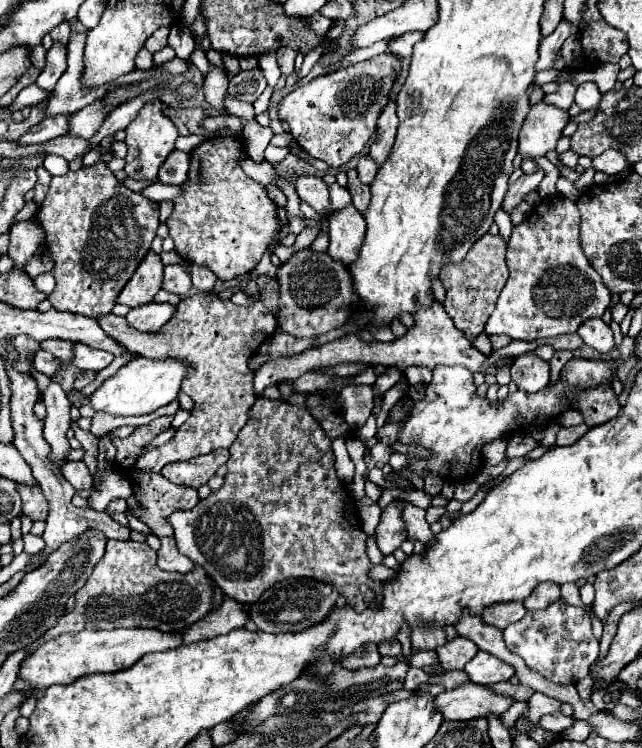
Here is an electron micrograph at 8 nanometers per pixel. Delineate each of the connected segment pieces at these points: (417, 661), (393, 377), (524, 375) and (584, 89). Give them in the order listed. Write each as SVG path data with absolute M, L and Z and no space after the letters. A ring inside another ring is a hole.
M417 652L417 654L411 656L409 664L411 664L411 666L415 664L415 666L419 666L419 668L425 668L425 666L429 666L429 664L437 664L437 654L435 654L435 652Z
M385 368L385 372L377 376L377 382L375 382L375 386L373 386L375 394L385 394L385 392L399 380L399 376L401 376L401 374L399 374L397 368Z
M525 352L515 358L515 362L511 366L511 380L525 392L537 392L549 384L549 362L541 360L535 352Z
M583 82L579 88L577 88L577 94L575 94L575 104L581 108L581 110L595 110L599 106L599 100L601 100L601 92L597 88L595 82Z

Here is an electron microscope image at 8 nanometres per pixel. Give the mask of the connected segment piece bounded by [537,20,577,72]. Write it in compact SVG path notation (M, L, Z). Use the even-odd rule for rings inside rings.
M565 20L555 28L555 32L547 38L541 40L541 46L539 46L539 60L537 60L537 70L549 70L553 68L555 60L557 60L557 54L559 54L559 48L561 44L565 42L567 36L575 34L577 30L575 28L569 28L569 24L565 24Z

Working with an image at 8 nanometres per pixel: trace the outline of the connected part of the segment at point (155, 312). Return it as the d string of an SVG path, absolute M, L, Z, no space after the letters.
M151 302L151 304L129 310L127 320L129 320L129 324L133 324L133 328L137 328L141 332L159 332L169 322L169 318L173 316L175 310L177 308L173 304Z

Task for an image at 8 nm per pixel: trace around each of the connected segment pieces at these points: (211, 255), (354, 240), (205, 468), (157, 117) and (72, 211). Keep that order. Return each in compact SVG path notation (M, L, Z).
M215 136L199 144L191 152L187 180L181 184L183 192L173 200L173 212L165 222L179 256L211 268L221 280L251 272L281 228L277 204L261 184L241 170L241 158L247 158L241 138Z
M351 206L337 210L329 216L329 250L327 254L349 266L357 260L361 244L365 240L365 220L363 216Z
M213 450L213 452L205 454L205 456L195 456L195 458L187 460L187 462L165 464L161 474L167 480L175 482L175 484L199 488L199 486L207 484L209 478L215 474L215 470L219 466L223 466L227 460L229 460L227 450Z
M161 102L157 104L149 104L145 106L137 118L125 128L127 138L127 158L125 158L125 172L129 178L133 180L155 180L159 168L163 166L163 162L167 160L167 156L175 150L175 140L177 140L177 128L175 124L161 112Z
M97 162L77 172L67 172L65 176L53 176L51 188L35 216L47 234L45 246L47 252L53 256L51 274L57 282L55 290L47 296L47 300L59 312L75 312L95 320L111 312L119 292L149 252L151 240L155 238L159 226L159 206L143 198L141 194L127 190L119 180L115 180L113 172L105 166L105 162Z

